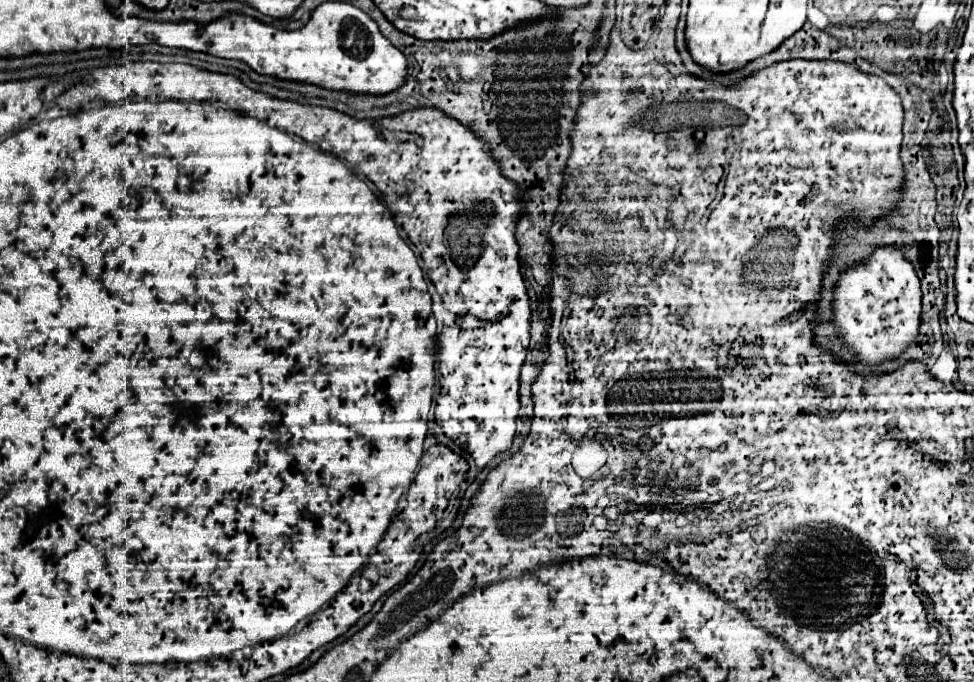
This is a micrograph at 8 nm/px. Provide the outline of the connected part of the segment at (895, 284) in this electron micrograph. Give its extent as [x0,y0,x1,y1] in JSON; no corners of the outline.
[834,247,920,365]

